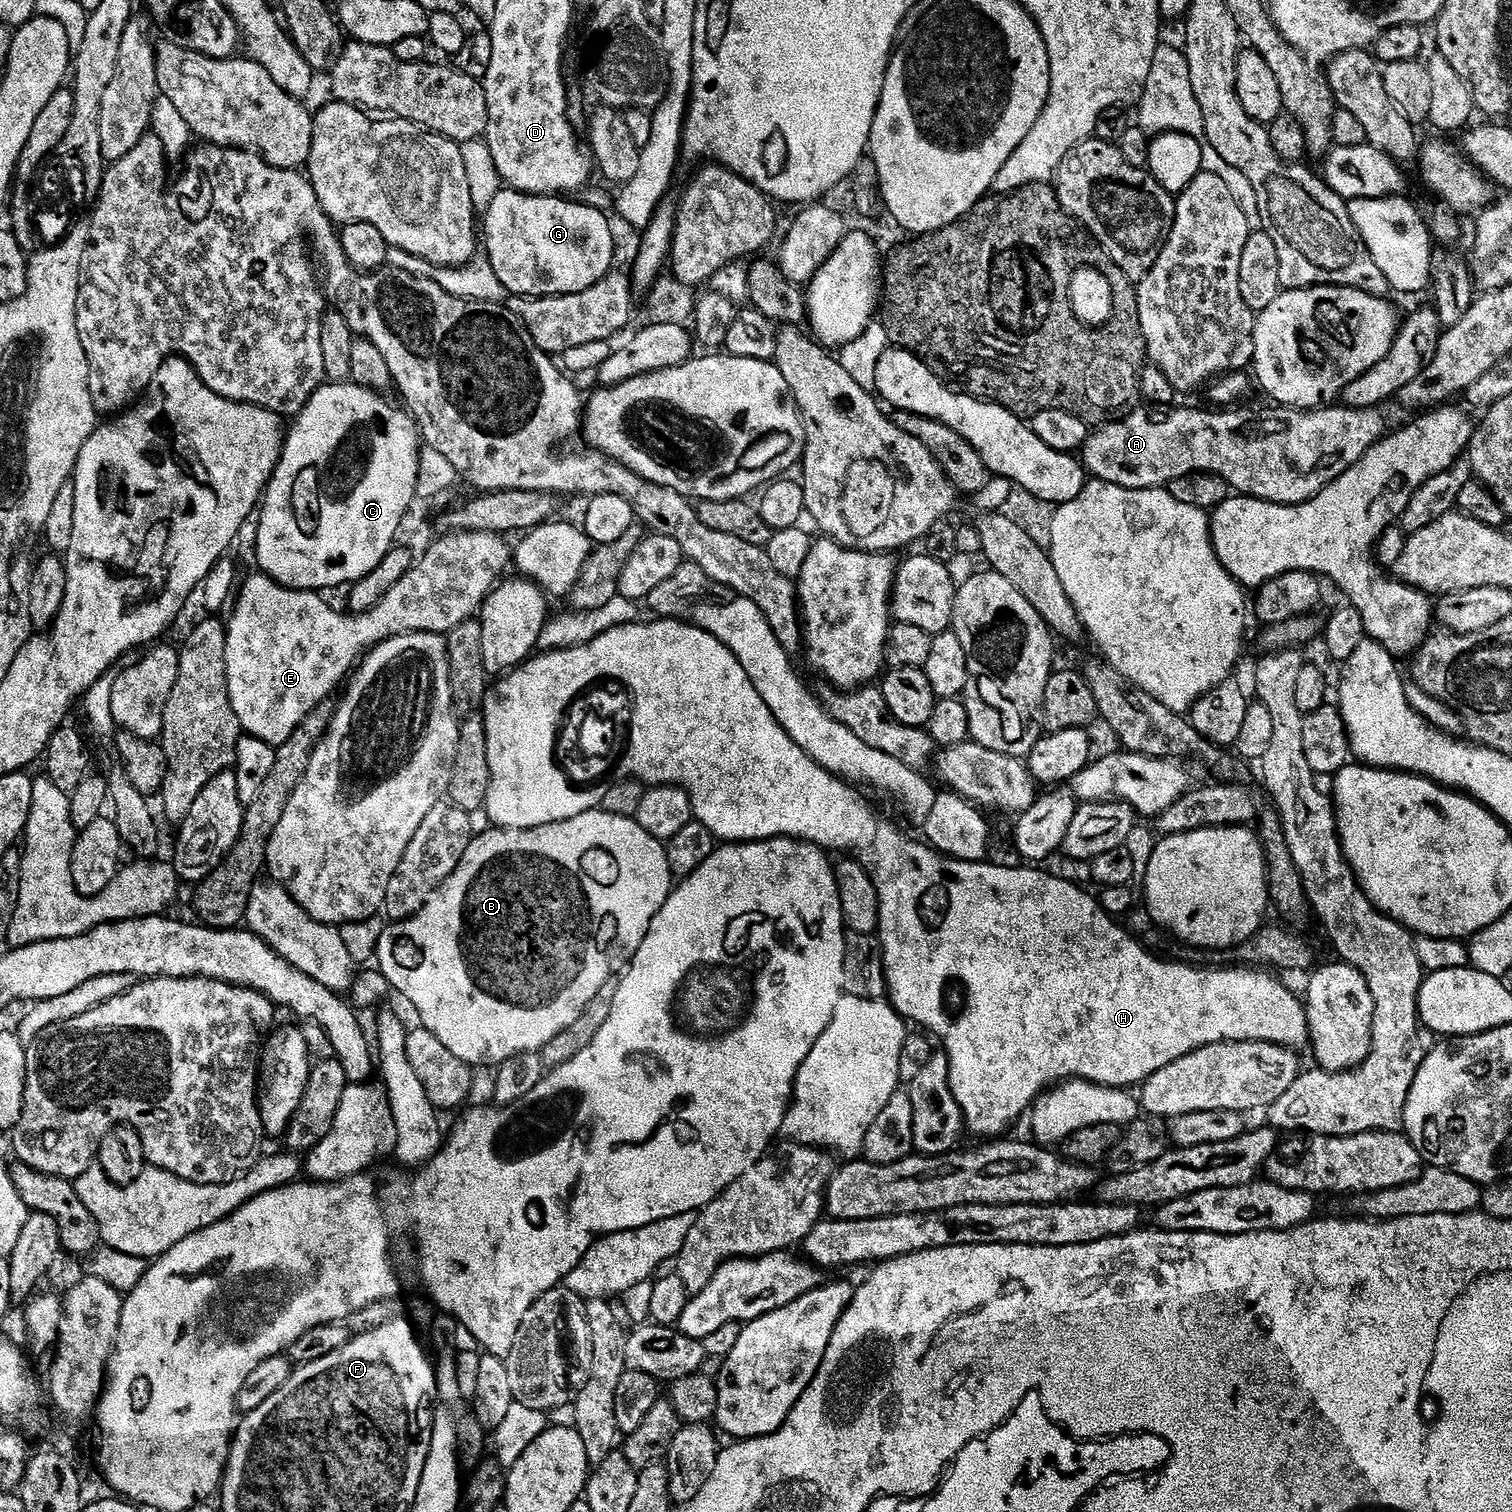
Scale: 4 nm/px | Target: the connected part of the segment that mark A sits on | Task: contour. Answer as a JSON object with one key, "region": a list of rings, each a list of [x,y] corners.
{"region":[[[1137,406],[1131,412],[1109,423],[1099,425],[1095,430],[1089,431],[1088,438],[1082,447],[1082,463],[1087,475],[1107,484],[1122,486],[1123,488],[1164,488],[1172,480],[1183,476],[1188,477],[1197,473],[1212,473],[1215,476],[1221,476],[1227,482],[1229,489],[1246,496],[1252,496],[1255,500],[1270,500],[1274,504],[1305,504],[1307,500],[1314,499],[1327,484],[1334,483],[1342,474],[1346,474],[1346,470],[1350,470],[1350,466],[1357,464],[1379,440],[1384,439],[1389,431],[1388,420],[1383,416],[1383,411],[1380,408],[1345,408],[1343,406],[1325,406],[1323,408],[1285,408],[1283,406],[1242,408],[1244,406],[1236,406],[1231,410],[1203,412],[1200,408],[1180,407]]]}

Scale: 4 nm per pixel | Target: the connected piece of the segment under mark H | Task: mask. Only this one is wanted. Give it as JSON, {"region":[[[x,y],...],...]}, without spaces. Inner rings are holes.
{"region":[[[652,618],[649,624],[644,622],[637,622],[632,624],[618,625],[616,628],[608,629],[601,636],[587,641],[582,645],[571,648],[559,648],[556,652],[540,652],[533,655],[531,658],[525,660],[519,667],[515,667],[507,673],[503,678],[497,679],[495,683],[489,687],[488,692],[484,695],[484,702],[482,705],[482,715],[484,718],[484,725],[486,726],[486,754],[490,754],[490,778],[492,779],[492,790],[488,794],[488,802],[486,811],[489,821],[497,828],[537,828],[538,826],[546,826],[554,822],[562,822],[574,818],[578,814],[586,814],[587,812],[599,809],[606,798],[606,790],[610,790],[612,781],[620,778],[631,778],[639,780],[645,786],[655,786],[657,784],[679,784],[681,788],[688,791],[688,796],[692,800],[692,811],[695,819],[707,826],[711,832],[716,835],[717,841],[720,842],[751,842],[753,840],[774,840],[777,838],[791,838],[794,840],[802,840],[806,844],[815,844],[817,848],[827,850],[829,853],[844,852],[840,854],[851,854],[856,861],[861,864],[864,869],[870,874],[870,878],[874,882],[874,886],[880,895],[880,926],[878,929],[878,939],[884,948],[884,973],[886,974],[886,982],[888,983],[888,991],[886,993],[887,999],[890,1001],[896,1013],[904,1017],[905,1021],[911,1022],[913,1025],[919,1026],[925,1033],[931,1034],[933,1037],[941,1036],[944,1039],[943,1051],[948,1057],[948,1079],[952,1081],[952,1093],[958,1102],[958,1106],[964,1115],[964,1127],[969,1133],[980,1136],[976,1138],[1000,1138],[1005,1135],[1004,1132],[1028,1107],[1031,1109],[1037,1103],[1036,1099],[1043,1094],[1047,1088],[1049,1090],[1055,1089],[1055,1084],[1059,1080],[1066,1080],[1065,1082],[1080,1081],[1087,1082],[1092,1086],[1099,1086],[1104,1090],[1128,1090],[1136,1084],[1136,1086],[1143,1085],[1144,1081],[1149,1080],[1155,1072],[1162,1070],[1166,1066],[1170,1066],[1174,1062],[1178,1062],[1178,1058],[1182,1058],[1186,1054],[1190,1054],[1199,1048],[1205,1048],[1211,1044],[1226,1044],[1230,1040],[1265,1040],[1268,1044],[1280,1044],[1283,1048],[1291,1048],[1293,1050],[1300,1050],[1300,1047],[1309,1043],[1308,1039],[1308,1010],[1307,1007],[1279,980],[1279,975],[1273,974],[1271,971],[1258,968],[1255,966],[1225,966],[1223,968],[1213,968],[1211,966],[1197,966],[1195,964],[1186,964],[1178,960],[1165,960],[1154,955],[1144,947],[1139,939],[1136,940],[1123,928],[1121,921],[1115,916],[1111,916],[1103,906],[1100,905],[1099,899],[1095,895],[1092,896],[1081,885],[1073,882],[1071,879],[1065,878],[1063,880],[1060,876],[1051,876],[1050,873],[1044,872],[1040,876],[1039,867],[1036,866],[1020,866],[1024,868],[1003,868],[1000,864],[988,864],[989,862],[973,862],[970,860],[953,860],[951,856],[946,856],[942,852],[937,852],[935,848],[929,846],[927,843],[921,842],[919,844],[916,840],[911,840],[902,829],[896,824],[891,824],[882,813],[876,812],[876,808],[859,792],[859,787],[853,786],[851,783],[845,782],[841,777],[835,776],[832,772],[826,771],[818,762],[814,762],[814,758],[810,758],[810,754],[806,754],[806,750],[802,750],[794,742],[794,738],[790,738],[790,734],[786,734],[786,730],[782,730],[782,726],[778,726],[778,722],[774,718],[774,714],[770,714],[770,706],[766,706],[766,702],[762,702],[762,694],[758,694],[758,690],[754,690],[754,682],[750,682],[750,674],[746,674],[746,670],[742,670],[742,662],[738,662],[738,658],[732,653],[729,648],[722,642],[718,642],[718,638],[714,638],[714,634],[710,634],[706,630],[697,628],[691,622],[683,624],[680,620],[664,620],[668,618]],[[951,980],[961,980],[964,983],[964,988],[968,991],[968,1001],[964,1004],[964,1013],[961,1014],[957,1020],[948,1020],[948,1016],[944,1013],[944,987],[947,986]]]}

